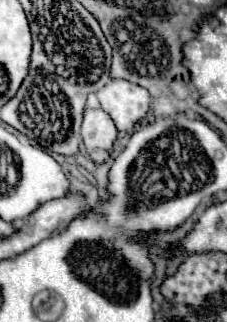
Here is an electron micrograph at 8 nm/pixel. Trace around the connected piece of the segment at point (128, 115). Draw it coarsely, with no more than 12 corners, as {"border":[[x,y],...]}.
{"border":[[113,79],[97,91],[101,109],[127,133],[147,117],[147,89]]}

